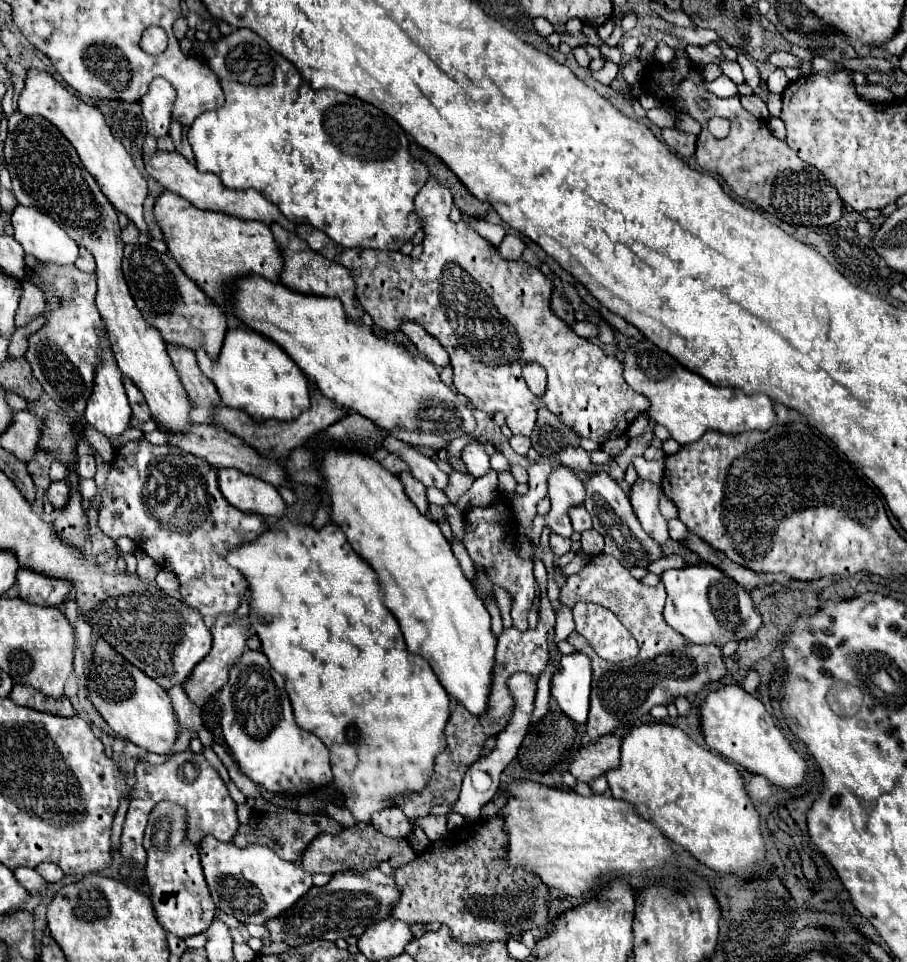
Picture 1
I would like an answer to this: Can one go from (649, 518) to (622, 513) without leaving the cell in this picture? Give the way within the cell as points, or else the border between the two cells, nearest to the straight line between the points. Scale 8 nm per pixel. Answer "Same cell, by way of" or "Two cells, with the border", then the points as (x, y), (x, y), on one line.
Two cells, with the border (629, 496), (642, 529), (648, 532), (648, 535), (661, 546)

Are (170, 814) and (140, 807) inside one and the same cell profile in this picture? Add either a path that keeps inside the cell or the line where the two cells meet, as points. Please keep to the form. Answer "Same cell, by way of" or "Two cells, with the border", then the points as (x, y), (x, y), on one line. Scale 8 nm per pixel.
Two cells, with the border (144, 837), (148, 815), (157, 804), (160, 804), (160, 801), (169, 801), (186, 809), (188, 836)

